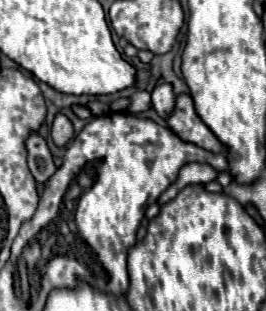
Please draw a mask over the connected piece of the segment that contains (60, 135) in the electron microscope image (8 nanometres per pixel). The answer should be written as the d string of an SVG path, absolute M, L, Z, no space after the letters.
M57 114L51 126L51 138L55 142L55 146L65 146L71 138L73 138L73 124L69 122L67 116Z

